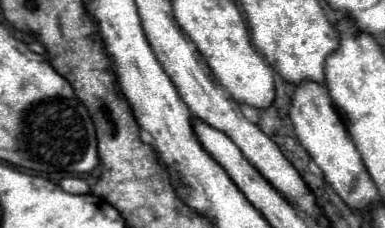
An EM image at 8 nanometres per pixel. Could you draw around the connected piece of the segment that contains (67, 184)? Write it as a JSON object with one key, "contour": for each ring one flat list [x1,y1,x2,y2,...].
{"contour":[[74,176,62,178,60,180,60,188,66,190,66,192,70,192,70,194,88,194,90,192,88,184,84,180,80,180,80,178,74,178]]}

